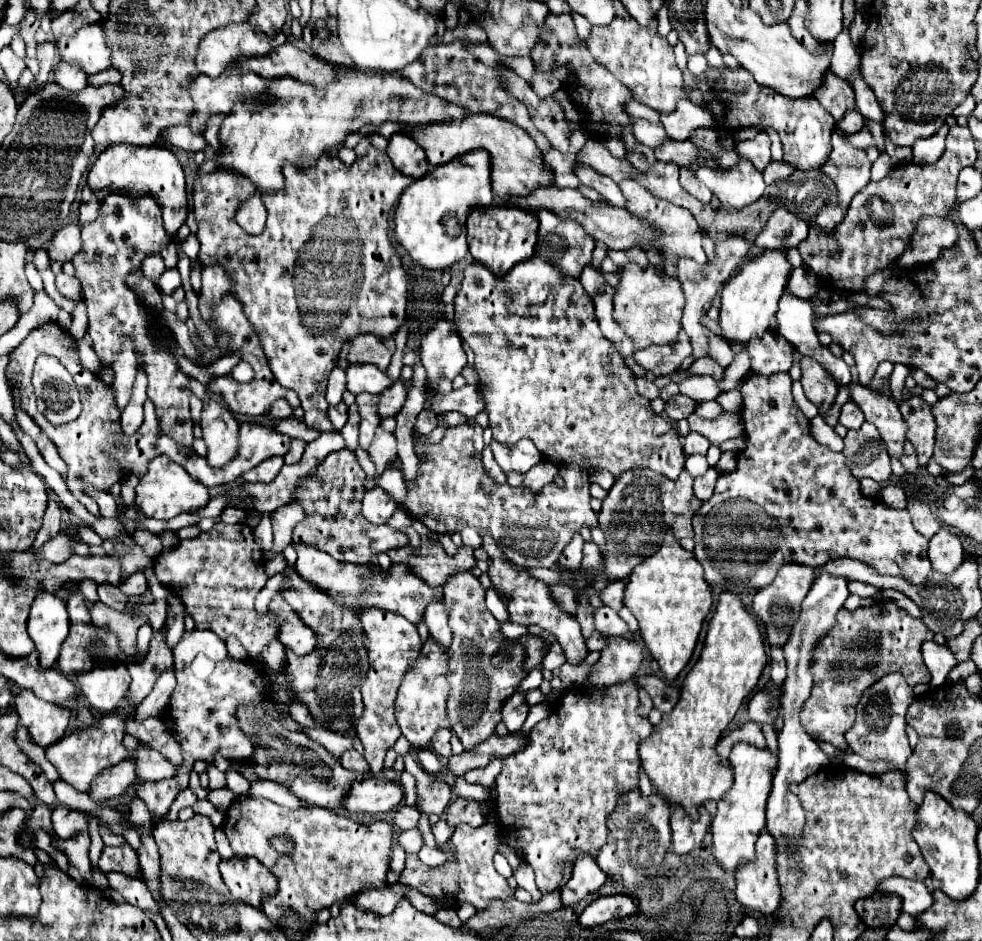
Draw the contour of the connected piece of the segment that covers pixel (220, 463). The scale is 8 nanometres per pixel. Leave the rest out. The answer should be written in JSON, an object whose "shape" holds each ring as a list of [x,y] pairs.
{"shape":[[[213,397],[203,399],[201,415],[203,439],[207,443],[207,461],[211,467],[221,469],[239,449],[239,421],[225,409],[225,405]]]}

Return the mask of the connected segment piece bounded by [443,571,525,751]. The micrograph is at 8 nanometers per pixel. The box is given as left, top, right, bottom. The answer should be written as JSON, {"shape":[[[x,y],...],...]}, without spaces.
{"shape":[[[457,573],[457,577],[449,577],[443,585],[443,603],[449,611],[449,627],[453,631],[453,643],[449,647],[449,683],[451,693],[447,701],[447,717],[451,721],[451,729],[461,739],[465,751],[475,749],[485,737],[493,735],[495,725],[501,721],[499,707],[505,697],[513,695],[519,687],[525,671],[521,671],[523,649],[521,645],[513,645],[509,649],[511,659],[501,667],[493,669],[489,657],[497,653],[505,641],[499,631],[499,623],[485,607],[485,589],[479,585],[477,577],[469,573]]]}

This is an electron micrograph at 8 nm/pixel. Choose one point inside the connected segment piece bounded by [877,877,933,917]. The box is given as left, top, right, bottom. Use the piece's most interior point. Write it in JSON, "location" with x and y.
{"location":[916,898]}

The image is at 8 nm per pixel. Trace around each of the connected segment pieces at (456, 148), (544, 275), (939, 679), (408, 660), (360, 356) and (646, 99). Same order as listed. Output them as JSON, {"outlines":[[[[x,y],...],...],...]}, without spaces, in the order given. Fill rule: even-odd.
{"outlines":[[[[467,113],[461,119],[409,127],[407,133],[421,145],[431,165],[447,163],[453,157],[459,157],[473,149],[485,149],[491,155],[491,187],[497,197],[511,193],[527,195],[539,185],[551,185],[551,175],[543,167],[543,153],[537,149],[531,135],[519,125],[513,125],[491,113]]],[[[531,257],[527,261],[517,263],[507,275],[497,277],[493,273],[489,273],[489,269],[485,269],[479,263],[471,263],[465,269],[465,277],[461,283],[461,289],[455,297],[455,327],[459,331],[459,335],[469,343],[469,347],[475,353],[475,369],[479,373],[479,385],[481,385],[481,393],[485,397],[485,405],[487,405],[487,413],[489,413],[489,427],[493,431],[493,439],[513,447],[519,439],[531,439],[535,443],[535,447],[541,451],[541,455],[551,461],[553,465],[579,465],[583,471],[591,471],[591,469],[607,469],[609,473],[613,473],[613,477],[619,477],[621,473],[635,469],[635,467],[647,467],[653,469],[669,479],[677,479],[679,473],[683,471],[683,463],[685,463],[685,453],[681,447],[681,441],[677,437],[675,427],[663,419],[661,415],[653,413],[649,399],[639,395],[635,389],[635,375],[627,369],[623,357],[619,355],[619,351],[613,347],[613,343],[609,339],[603,337],[597,319],[595,319],[595,311],[593,311],[593,301],[591,297],[585,293],[583,285],[579,283],[579,279],[567,277],[563,275],[559,269],[555,269],[553,265],[545,263],[539,257]]],[[[925,641],[921,645],[923,661],[931,673],[931,689],[935,690],[941,685],[945,685],[949,671],[957,665],[957,659],[953,651],[947,645],[939,645],[935,641]]],[[[363,609],[361,611],[363,631],[365,631],[365,647],[369,653],[369,677],[363,683],[363,703],[365,711],[359,721],[355,721],[357,737],[363,741],[365,759],[371,767],[373,775],[379,775],[383,769],[383,759],[389,747],[395,745],[401,735],[397,719],[395,719],[395,699],[397,689],[405,677],[405,673],[415,665],[415,659],[421,655],[421,639],[413,623],[405,621],[405,617],[381,609]]],[[[357,335],[351,339],[351,351],[347,355],[349,363],[373,363],[385,371],[391,363],[391,351],[375,335]]],[[[615,1],[615,19],[611,25],[605,27],[593,27],[591,35],[587,39],[587,47],[591,55],[605,65],[623,85],[627,85],[633,91],[633,97],[647,107],[655,111],[673,111],[679,97],[685,97],[683,93],[683,75],[675,65],[673,49],[667,43],[667,39],[659,37],[657,23],[649,27],[637,25],[629,13],[625,13],[623,5]]]]}

